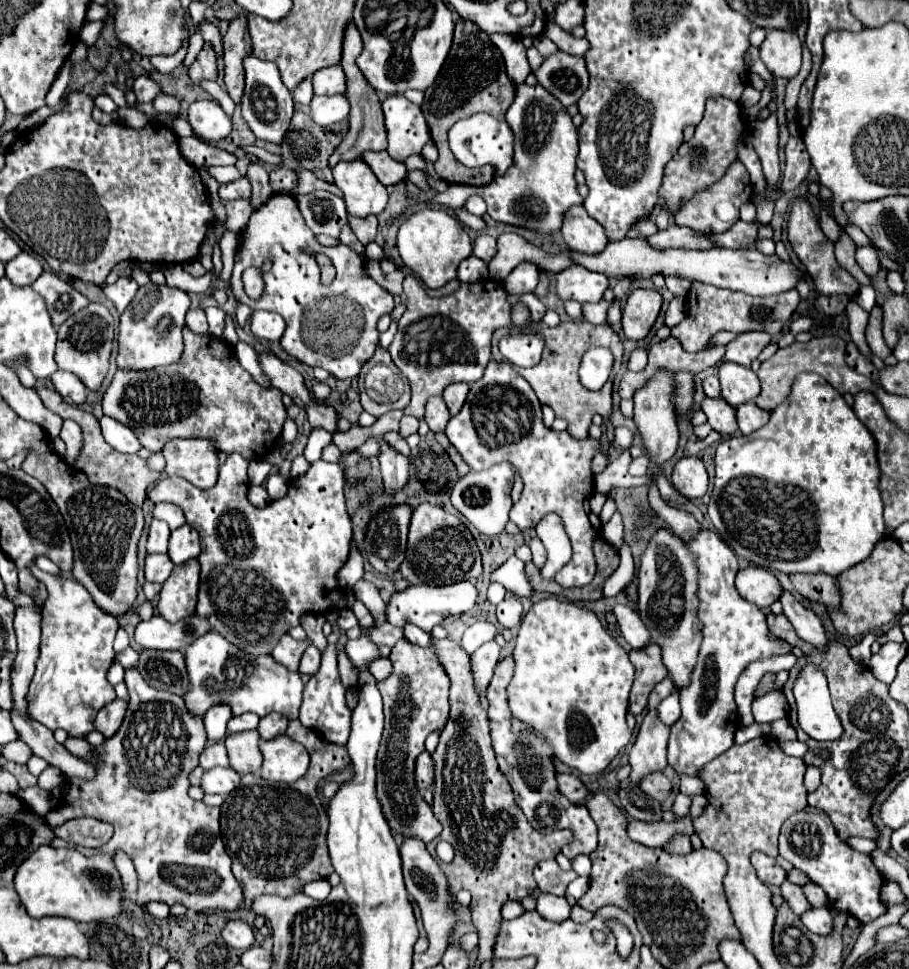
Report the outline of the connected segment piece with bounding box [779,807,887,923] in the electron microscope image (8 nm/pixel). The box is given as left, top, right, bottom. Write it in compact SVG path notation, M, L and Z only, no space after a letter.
M805 807L803 811L789 817L781 827L779 855L791 861L793 867L801 869L815 885L819 885L833 909L851 913L861 923L875 921L887 913L887 907L879 897L883 877L879 875L871 857L851 849L845 841L841 841L835 833L835 827L831 825L831 819L823 811Z

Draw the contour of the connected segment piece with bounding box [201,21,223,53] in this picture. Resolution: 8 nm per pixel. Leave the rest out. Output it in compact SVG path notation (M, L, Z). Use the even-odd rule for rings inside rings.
M203 21L203 23L201 23L201 33L203 33L203 39L209 41L209 43L215 47L217 53L223 49L223 37L221 37L221 33L219 33L219 27Z

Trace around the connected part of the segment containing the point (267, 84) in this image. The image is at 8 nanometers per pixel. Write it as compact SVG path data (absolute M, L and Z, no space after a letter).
M247 55L243 59L243 69L245 69L245 95L241 99L243 119L247 121L257 139L281 143L293 115L293 97L289 89L283 85L277 65L271 61L263 61L255 55Z

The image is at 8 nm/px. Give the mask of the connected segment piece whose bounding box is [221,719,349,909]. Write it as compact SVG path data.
M299 719L289 721L287 735L293 737L293 741L307 747L307 751L311 753L311 765L309 765L309 771L305 773L305 777L301 777L299 781L295 781L291 785L275 785L271 781L265 781L263 777L257 777L251 773L243 775L239 789L235 789L235 793L229 793L227 799L223 801L223 807L221 807L223 845L225 845L225 851L229 853L229 857L233 859L233 875L241 885L247 909L251 907L251 903L257 895L267 893L267 895L291 897L291 895L299 893L305 883L315 881L315 879L327 879L333 873L331 859L327 853L329 819L327 819L327 813L325 813L321 801L317 799L315 787L317 787L319 779L323 779L335 771L341 771L349 763L347 749L339 747L339 745L323 743L313 729L299 725Z

